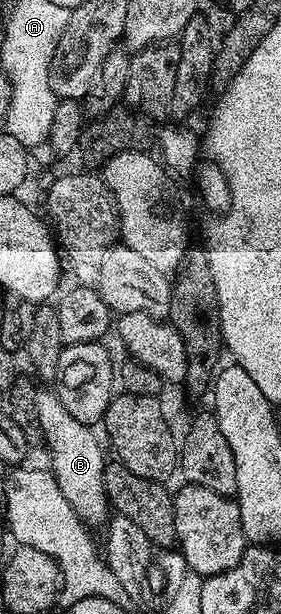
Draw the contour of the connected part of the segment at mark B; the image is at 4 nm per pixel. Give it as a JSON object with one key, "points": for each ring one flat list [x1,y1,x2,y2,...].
{"points":[[56,391,40,392,32,397,31,403,39,418,43,444,49,453,51,471,57,479,59,490,63,490,63,498,71,502,71,510,75,510,86,526,104,525,111,512,109,496,105,493,107,459,93,433,94,429,72,417,57,397]]}

